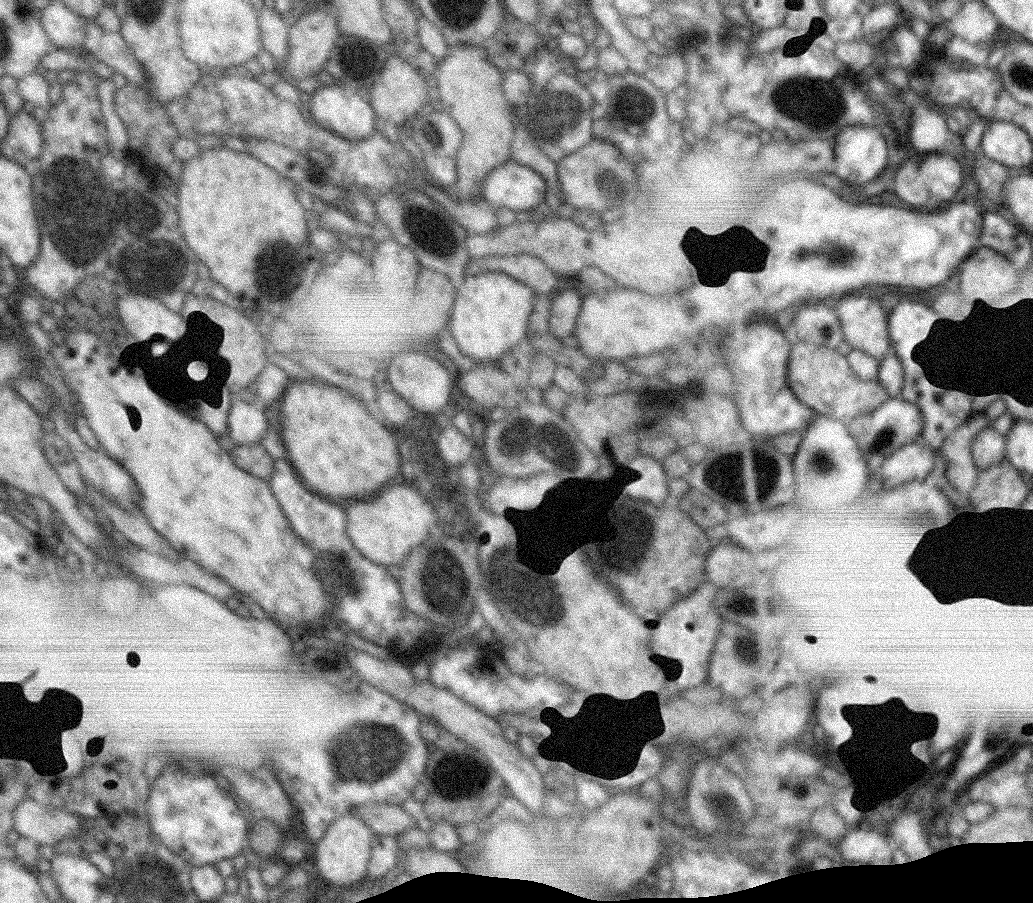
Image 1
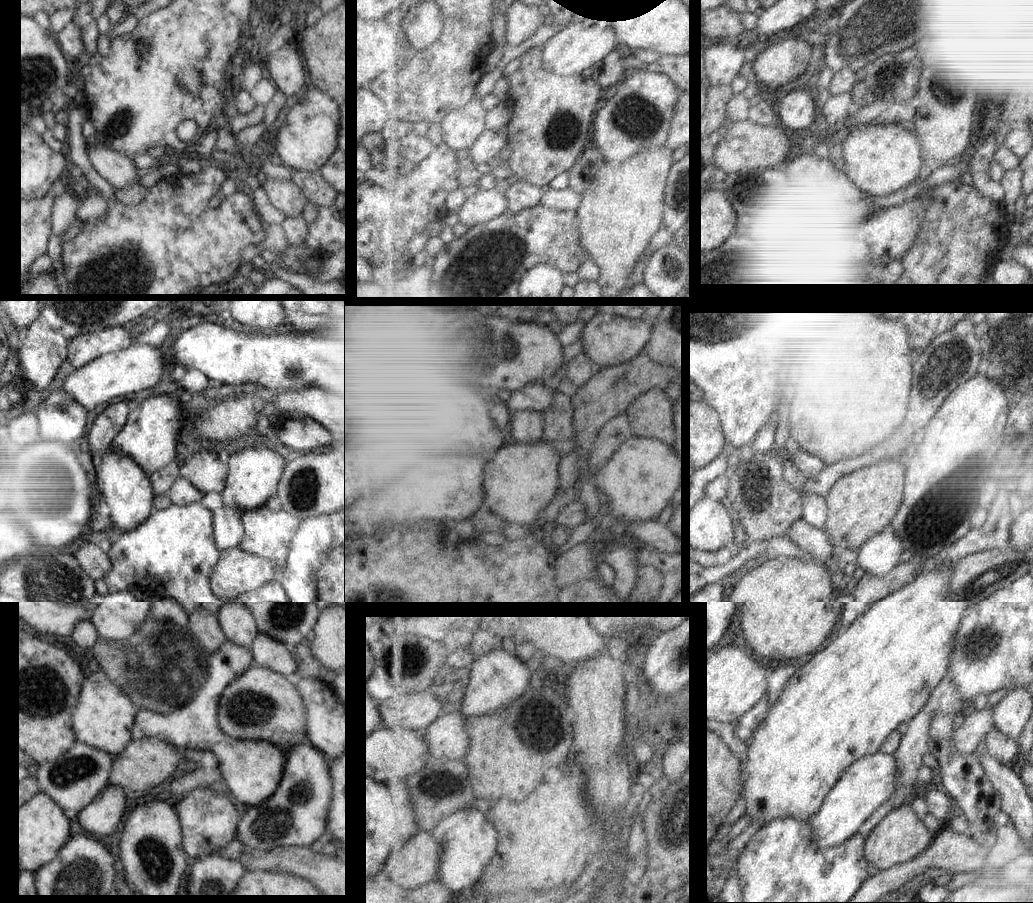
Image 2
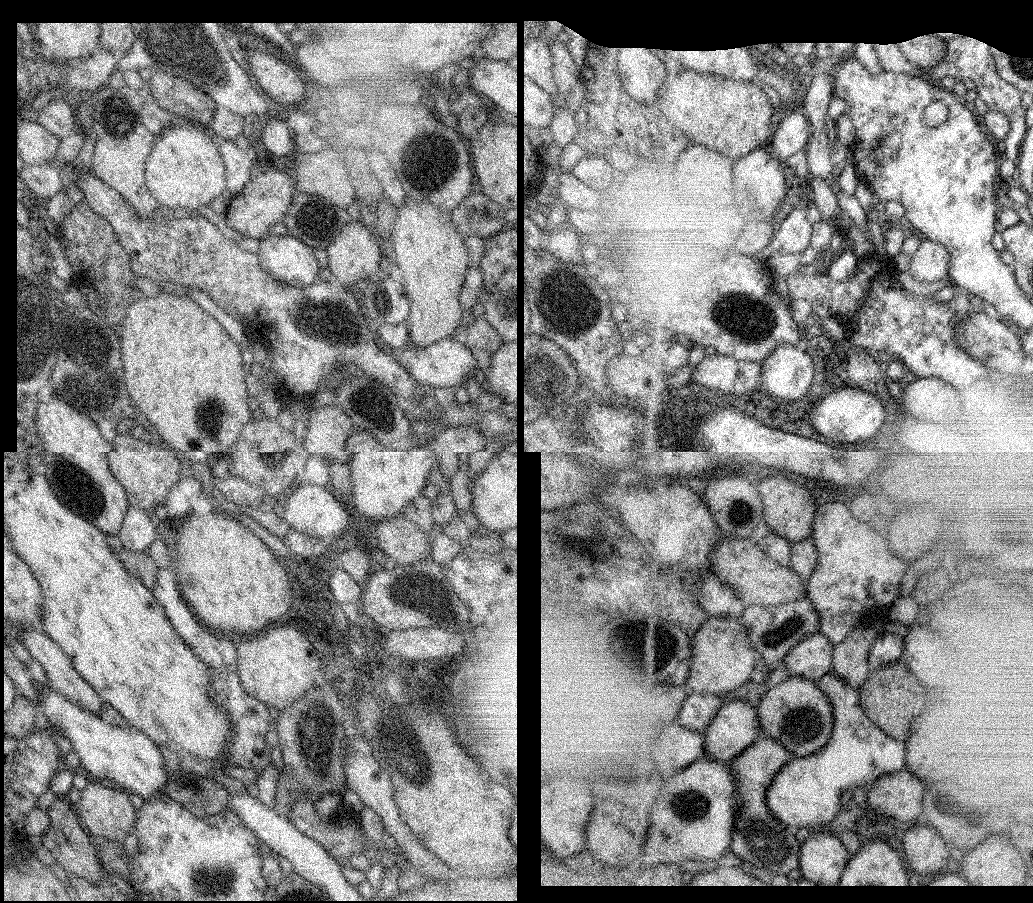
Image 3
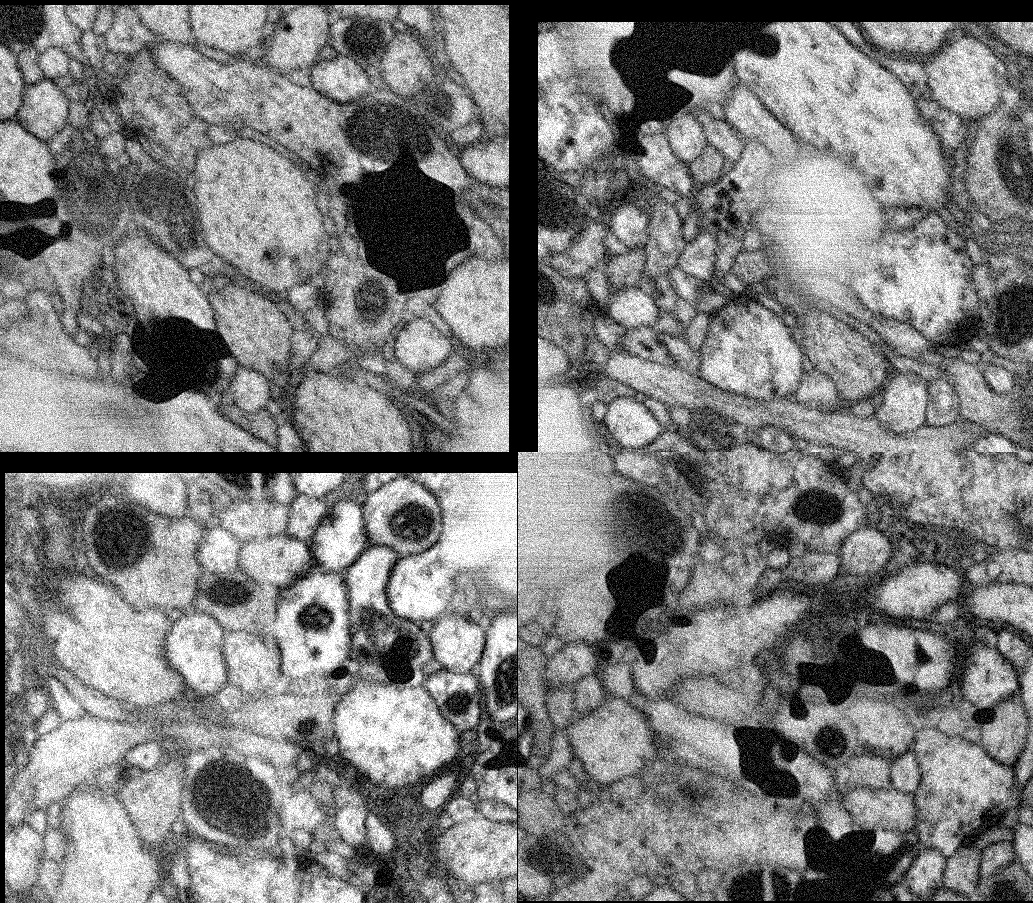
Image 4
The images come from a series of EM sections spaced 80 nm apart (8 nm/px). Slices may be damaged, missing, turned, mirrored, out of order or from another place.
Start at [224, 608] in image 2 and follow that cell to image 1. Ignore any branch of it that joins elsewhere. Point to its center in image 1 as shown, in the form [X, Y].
[915, 463]

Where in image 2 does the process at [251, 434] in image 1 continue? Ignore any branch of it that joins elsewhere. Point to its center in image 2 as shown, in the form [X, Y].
[878, 557]

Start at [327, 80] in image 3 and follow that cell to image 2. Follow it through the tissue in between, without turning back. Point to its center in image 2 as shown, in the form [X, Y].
[788, 12]

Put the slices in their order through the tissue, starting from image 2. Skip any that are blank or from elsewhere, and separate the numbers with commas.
2, 4, 3, 1

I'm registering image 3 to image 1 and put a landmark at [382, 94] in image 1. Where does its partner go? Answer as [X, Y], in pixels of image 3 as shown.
[337, 255]

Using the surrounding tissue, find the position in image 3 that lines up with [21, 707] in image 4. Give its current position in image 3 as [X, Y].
[363, 865]

